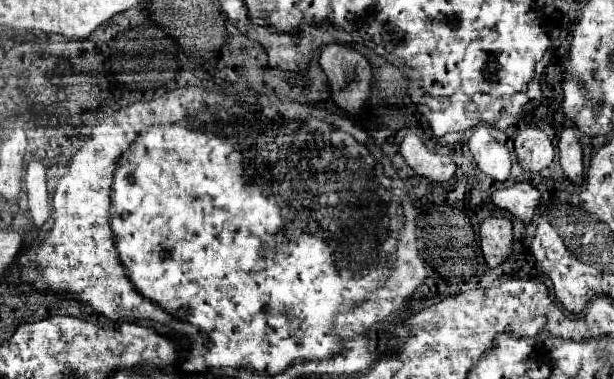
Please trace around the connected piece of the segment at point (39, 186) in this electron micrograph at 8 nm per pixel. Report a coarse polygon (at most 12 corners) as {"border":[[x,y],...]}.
{"border":[[29,162],[25,188],[35,226],[47,222],[45,166]]}

